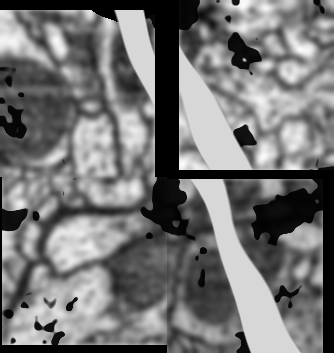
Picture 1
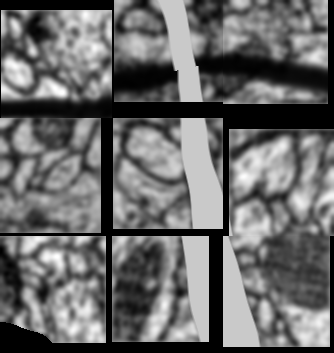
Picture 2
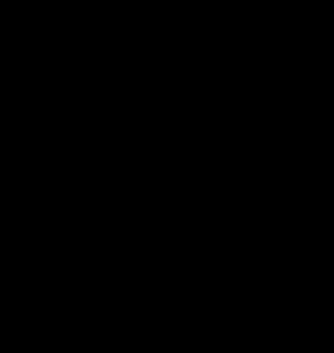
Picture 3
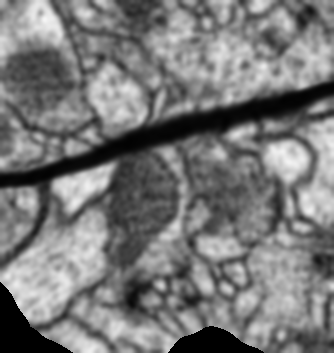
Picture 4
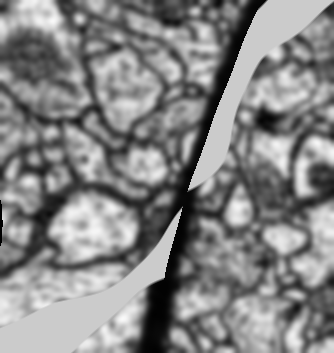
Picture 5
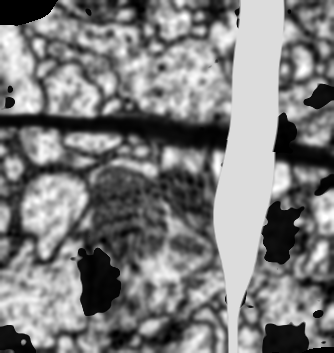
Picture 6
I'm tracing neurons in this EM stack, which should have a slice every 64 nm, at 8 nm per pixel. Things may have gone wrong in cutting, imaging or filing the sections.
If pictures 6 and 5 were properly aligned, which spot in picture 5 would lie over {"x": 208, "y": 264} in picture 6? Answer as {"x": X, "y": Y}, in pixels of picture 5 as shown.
{"x": 195, "y": 287}

